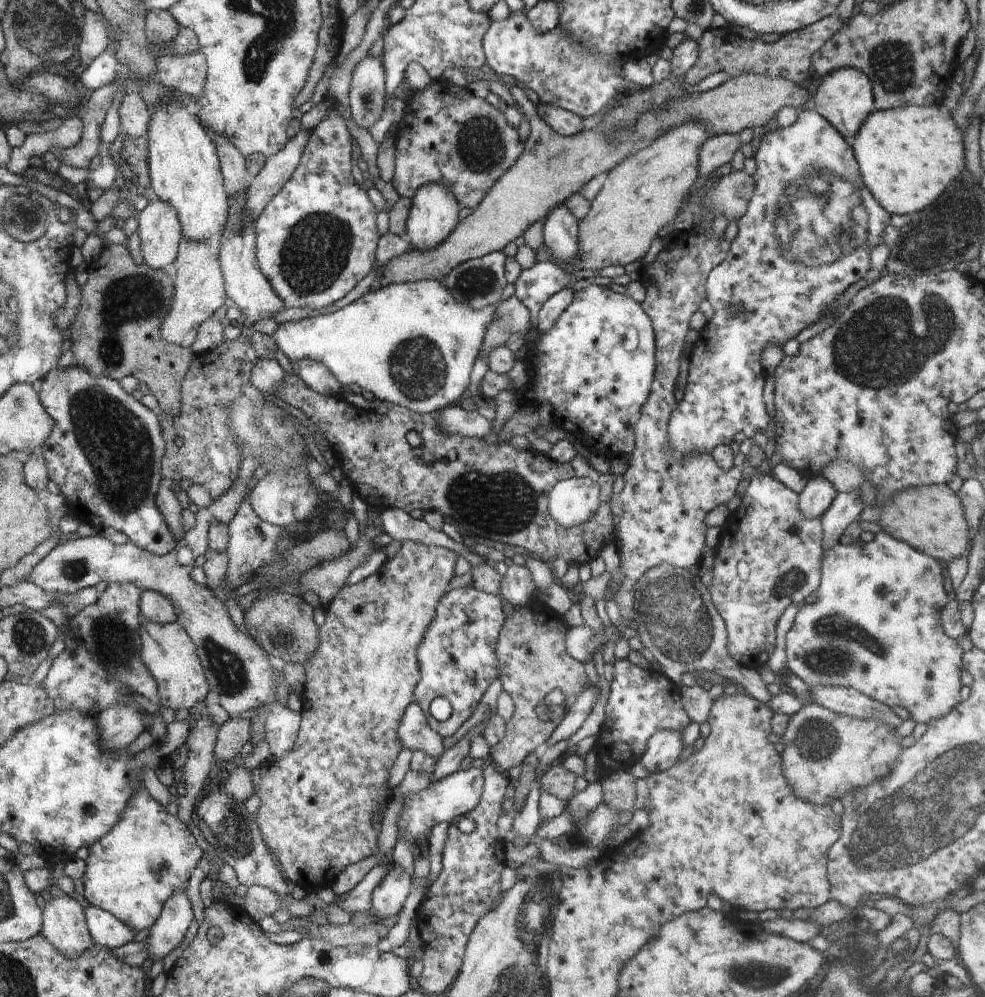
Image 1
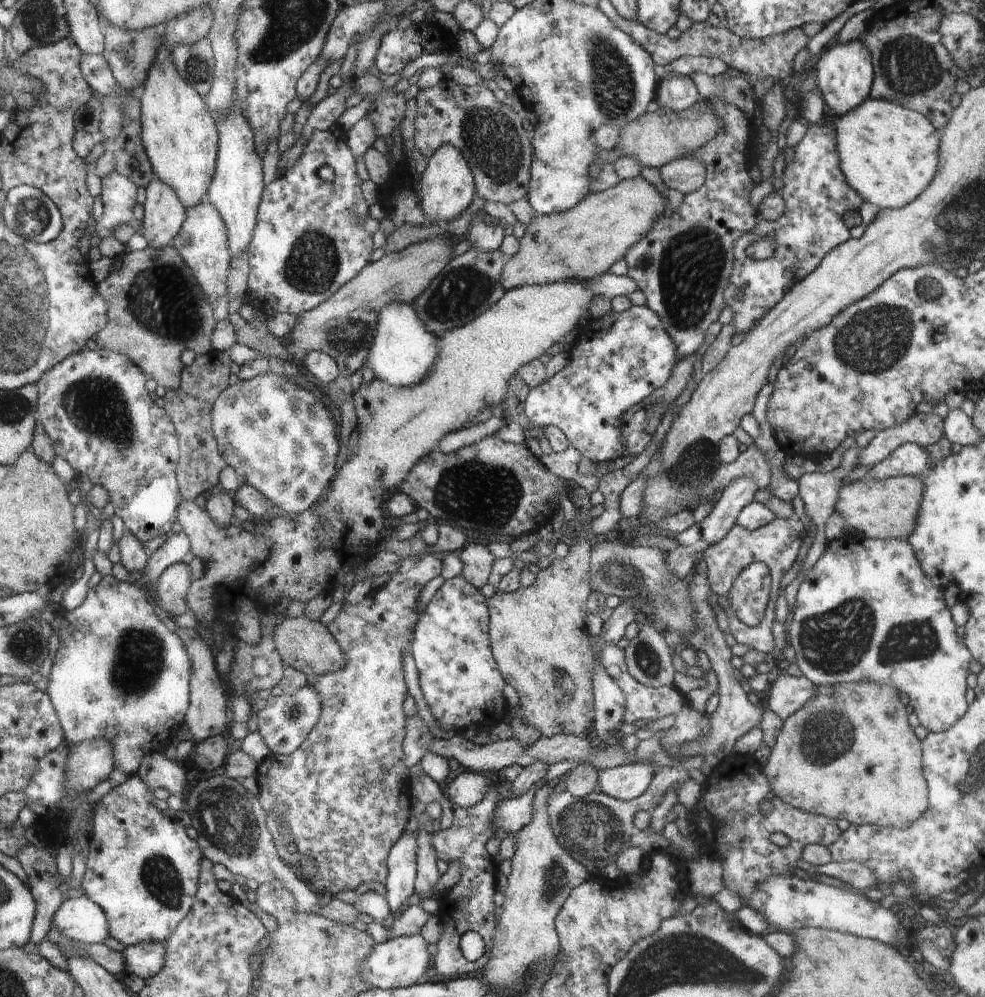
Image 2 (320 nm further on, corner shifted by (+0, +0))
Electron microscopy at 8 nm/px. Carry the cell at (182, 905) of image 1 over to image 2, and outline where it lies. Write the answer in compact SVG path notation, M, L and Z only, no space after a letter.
M168 940L150 941L145 944L140 942L126 947L123 951L124 972L136 974L144 980L156 976L166 964L166 948L168 948Z

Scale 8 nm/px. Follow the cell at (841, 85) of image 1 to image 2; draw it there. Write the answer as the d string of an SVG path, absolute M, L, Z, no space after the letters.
M859 38L844 43L830 43L822 50L816 68L817 91L836 116L854 110L868 98L874 78L872 57Z

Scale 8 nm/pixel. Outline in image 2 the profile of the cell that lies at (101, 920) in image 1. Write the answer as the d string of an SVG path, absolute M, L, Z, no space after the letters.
M85 895L65 900L53 924L60 929L63 939L82 944L102 943L110 936L104 912Z

